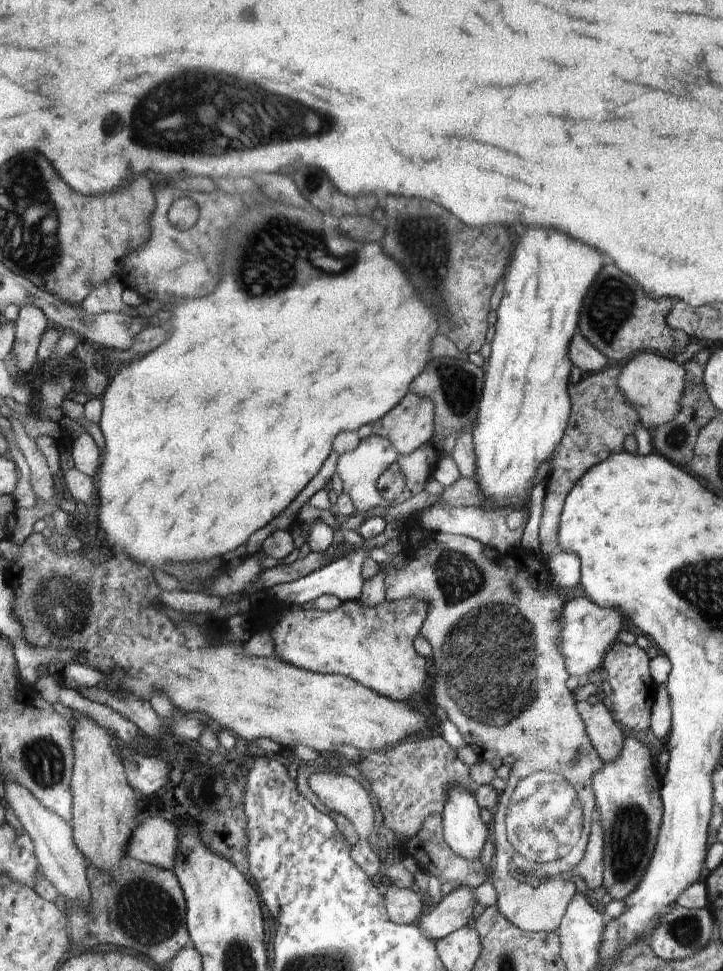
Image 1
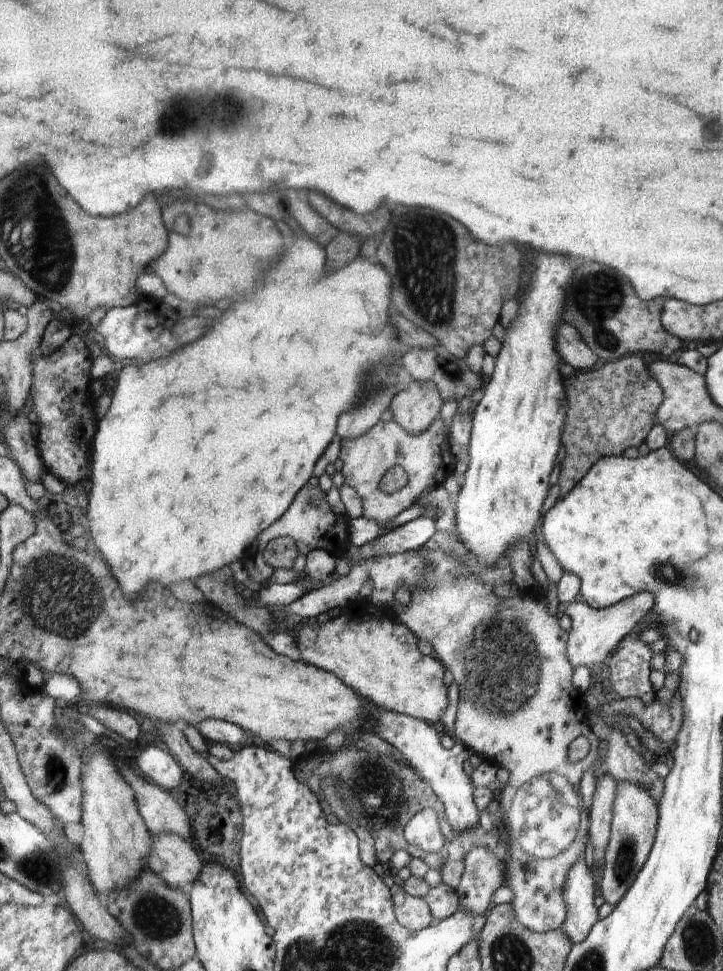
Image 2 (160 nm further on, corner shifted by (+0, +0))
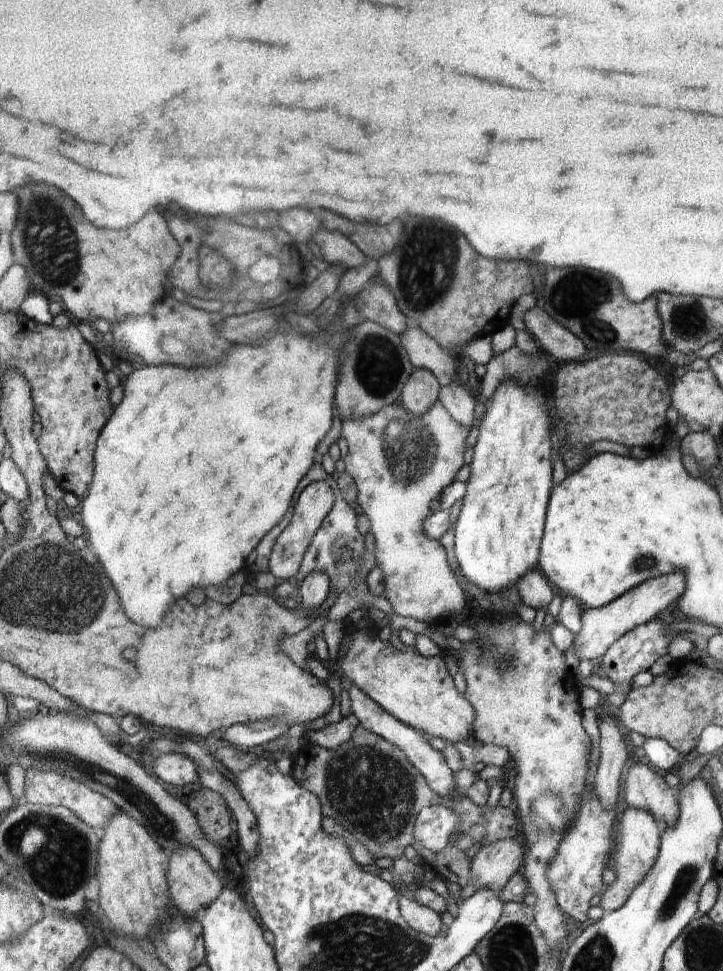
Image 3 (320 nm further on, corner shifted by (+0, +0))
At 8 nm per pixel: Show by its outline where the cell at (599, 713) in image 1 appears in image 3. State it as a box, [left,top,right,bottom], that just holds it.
[621,763,679,827]

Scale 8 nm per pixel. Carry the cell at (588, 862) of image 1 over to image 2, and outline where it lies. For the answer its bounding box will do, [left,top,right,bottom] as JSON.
[588,768,617,865]

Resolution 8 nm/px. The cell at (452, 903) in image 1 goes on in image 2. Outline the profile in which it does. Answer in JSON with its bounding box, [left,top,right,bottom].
[456,847,507,916]

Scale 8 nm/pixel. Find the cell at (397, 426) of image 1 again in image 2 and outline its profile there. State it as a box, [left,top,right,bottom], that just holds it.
[390,381,442,433]

